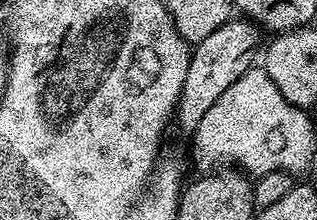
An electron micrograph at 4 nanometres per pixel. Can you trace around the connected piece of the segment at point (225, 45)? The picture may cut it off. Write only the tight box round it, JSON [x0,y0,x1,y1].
[175,16,263,136]

